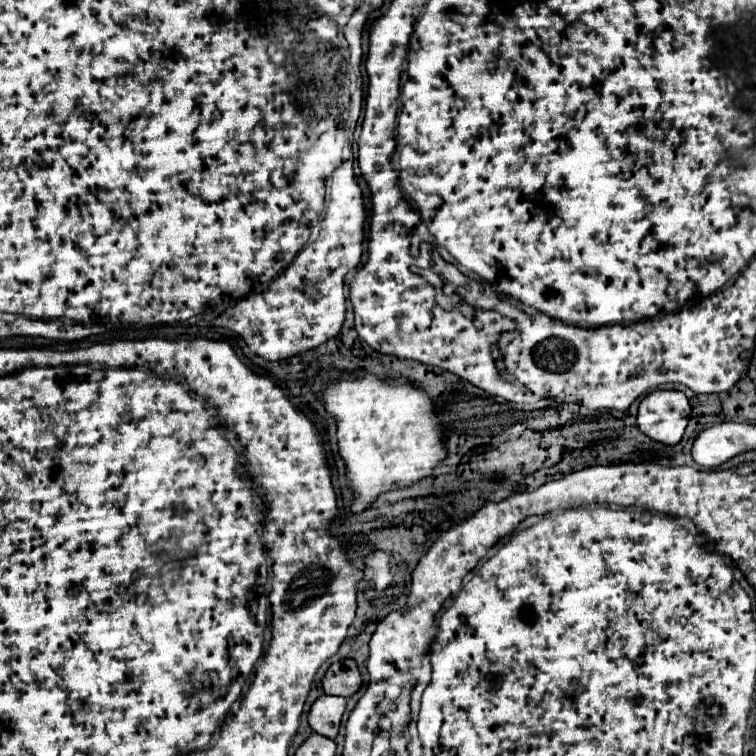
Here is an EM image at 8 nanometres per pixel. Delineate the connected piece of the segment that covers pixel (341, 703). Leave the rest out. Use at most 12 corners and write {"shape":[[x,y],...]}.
{"shape":[[320,696],[308,714],[314,732],[334,740],[346,700]]}

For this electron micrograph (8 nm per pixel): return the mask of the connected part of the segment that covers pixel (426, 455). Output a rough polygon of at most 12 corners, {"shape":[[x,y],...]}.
{"shape":[[408,380],[330,384],[338,452],[368,508],[446,456]]}

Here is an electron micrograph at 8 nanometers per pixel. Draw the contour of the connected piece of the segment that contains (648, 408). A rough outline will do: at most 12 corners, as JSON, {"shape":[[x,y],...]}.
{"shape":[[654,390],[638,428],[656,442],[682,440],[692,406],[684,392]]}

